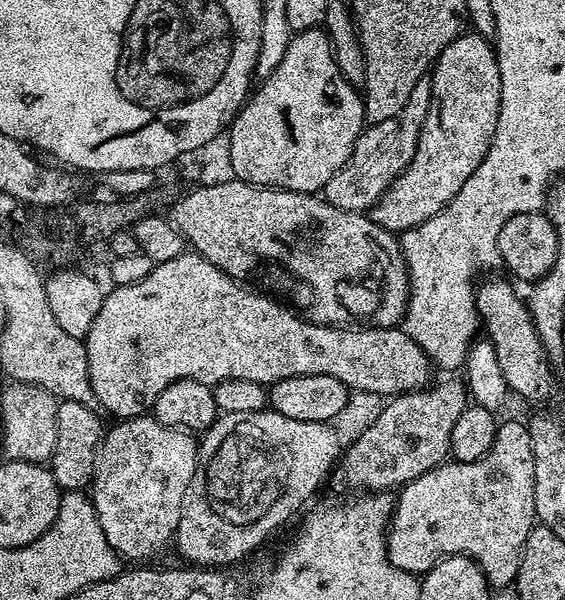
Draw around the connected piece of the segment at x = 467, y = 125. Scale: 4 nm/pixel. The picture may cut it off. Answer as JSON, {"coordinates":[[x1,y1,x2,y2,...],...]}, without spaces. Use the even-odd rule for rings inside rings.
{"coordinates":[[475,31,461,32,436,58,431,70,432,102,414,157,388,190,376,200,370,216,378,227,397,235,438,215,458,195,462,183,486,159,500,114,500,68,493,42]]}

